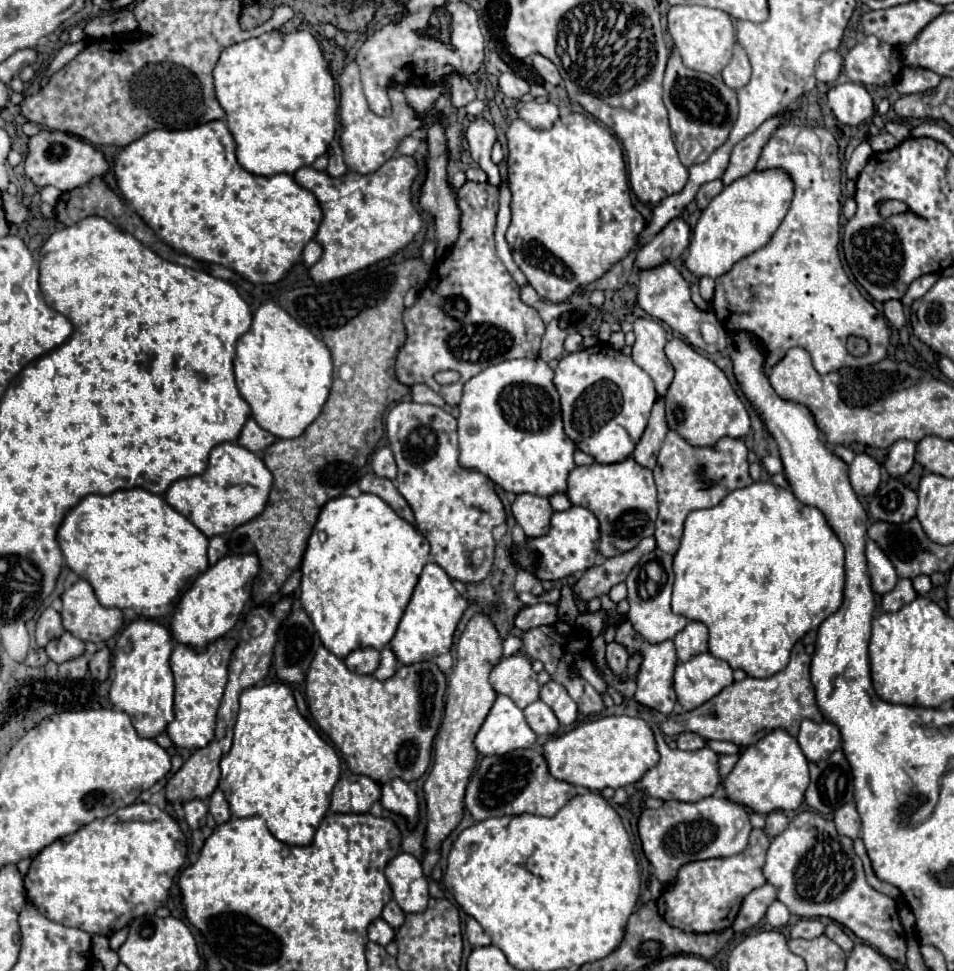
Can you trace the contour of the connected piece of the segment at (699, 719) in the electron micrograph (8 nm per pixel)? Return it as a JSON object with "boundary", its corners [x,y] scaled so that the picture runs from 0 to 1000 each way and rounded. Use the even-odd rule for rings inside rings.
{"boundary":[[[834,661],[828,674],[828,684],[807,698],[780,698],[776,702],[767,702],[755,715],[732,727],[730,731],[711,735],[700,739],[694,746],[694,754],[700,758],[709,758],[715,754],[730,754],[742,762],[761,762],[771,768],[788,768],[805,752],[824,752],[834,758],[839,744],[843,739],[851,739],[853,744],[862,744],[862,735],[855,727],[853,709],[849,704],[849,676],[843,671],[841,661]]]}

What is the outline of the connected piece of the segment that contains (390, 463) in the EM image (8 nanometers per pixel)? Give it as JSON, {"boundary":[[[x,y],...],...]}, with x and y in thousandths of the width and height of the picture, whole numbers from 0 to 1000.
{"boundary":[[[407,459],[394,463],[390,470],[390,484],[394,490],[413,494],[415,492],[415,476],[411,470],[411,463]]]}

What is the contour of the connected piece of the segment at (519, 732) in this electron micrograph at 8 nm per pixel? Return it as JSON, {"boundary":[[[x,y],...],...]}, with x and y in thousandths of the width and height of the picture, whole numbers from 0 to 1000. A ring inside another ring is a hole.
{"boundary":[[[528,715],[520,717],[516,731],[497,760],[497,768],[505,779],[526,779],[543,770],[556,770],[560,764],[562,756],[547,731]]]}

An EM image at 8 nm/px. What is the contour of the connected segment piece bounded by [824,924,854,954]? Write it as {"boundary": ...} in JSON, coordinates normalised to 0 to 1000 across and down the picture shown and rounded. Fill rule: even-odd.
{"boundary":[[[868,952],[866,954],[866,960],[864,960],[870,968],[874,968],[887,982],[893,978],[893,974],[895,974],[895,970],[885,962],[885,958],[883,958],[883,954],[881,952]]]}

